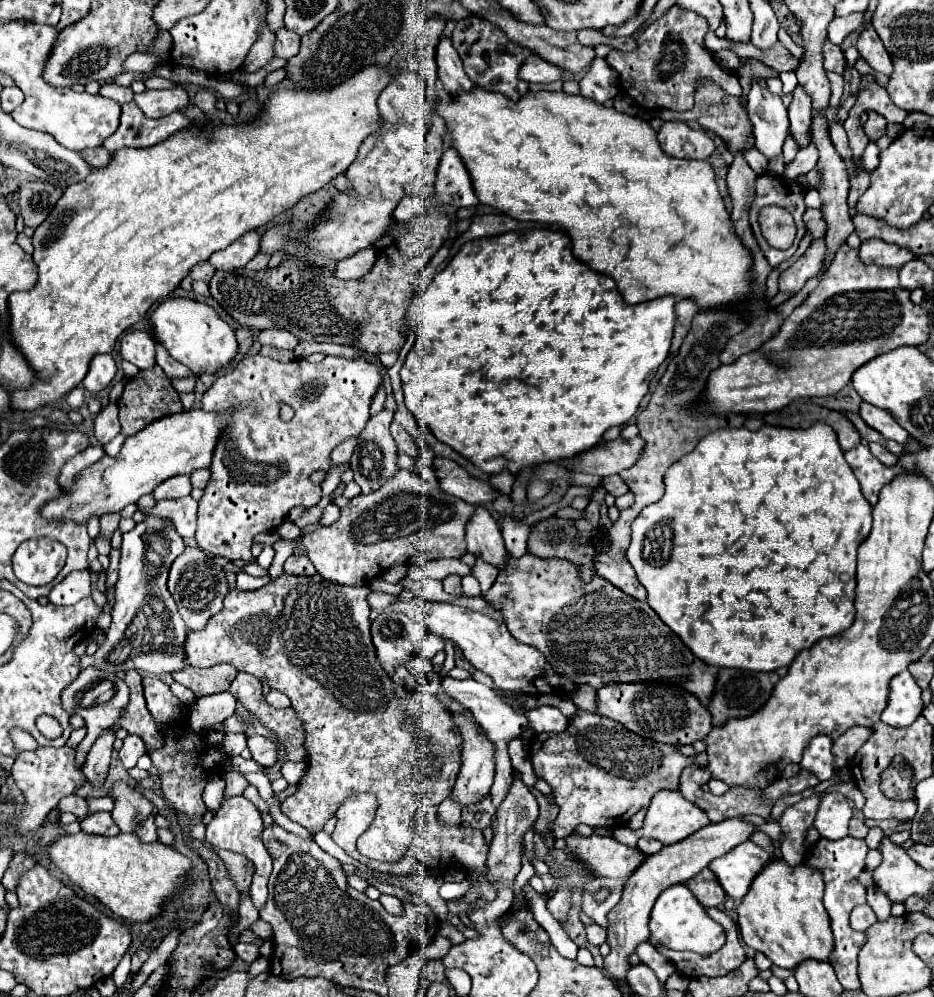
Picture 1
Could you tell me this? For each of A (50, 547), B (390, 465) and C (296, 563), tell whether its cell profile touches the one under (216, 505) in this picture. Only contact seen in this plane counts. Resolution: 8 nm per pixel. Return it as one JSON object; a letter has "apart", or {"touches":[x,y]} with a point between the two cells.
{"A":"apart","B":{"touches":[363,426]},"C":"apart"}

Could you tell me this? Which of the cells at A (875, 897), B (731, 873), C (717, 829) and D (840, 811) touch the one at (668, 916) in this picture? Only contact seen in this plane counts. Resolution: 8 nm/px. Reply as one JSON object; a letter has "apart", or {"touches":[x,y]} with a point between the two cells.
{"A":"apart","B":"apart","C":{"touches":[653,906]},"D":"apart"}

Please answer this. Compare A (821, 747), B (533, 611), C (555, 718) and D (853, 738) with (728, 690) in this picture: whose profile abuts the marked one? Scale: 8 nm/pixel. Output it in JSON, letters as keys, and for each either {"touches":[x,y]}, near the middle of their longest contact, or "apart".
{"A":"apart","B":{"touches":[714,687]},"C":"apart","D":"apart"}

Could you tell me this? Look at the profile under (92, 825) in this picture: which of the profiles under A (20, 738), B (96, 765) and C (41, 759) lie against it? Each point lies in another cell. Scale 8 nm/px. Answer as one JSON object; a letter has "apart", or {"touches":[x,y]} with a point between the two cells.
{"A":"apart","B":"apart","C":"apart"}

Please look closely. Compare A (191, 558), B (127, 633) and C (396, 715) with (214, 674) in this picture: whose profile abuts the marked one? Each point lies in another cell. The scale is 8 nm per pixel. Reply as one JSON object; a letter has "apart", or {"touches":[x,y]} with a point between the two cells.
{"A":"apart","B":{"touches":[180,669]},"C":{"touches":[214,664]}}

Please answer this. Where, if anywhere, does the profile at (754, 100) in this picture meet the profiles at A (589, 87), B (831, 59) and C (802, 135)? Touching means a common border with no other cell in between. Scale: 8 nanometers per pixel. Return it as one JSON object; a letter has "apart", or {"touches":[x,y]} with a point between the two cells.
{"A":"apart","B":"apart","C":{"touches":[787,119]}}

